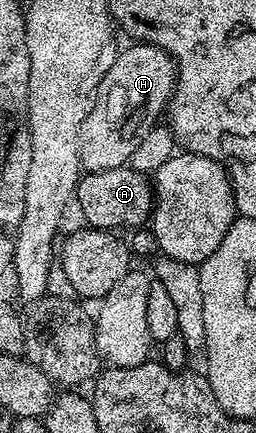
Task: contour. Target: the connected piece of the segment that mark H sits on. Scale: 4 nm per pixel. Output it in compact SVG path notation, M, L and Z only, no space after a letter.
M138 42L130 44L130 46L127 49L122 48L118 52L115 63L111 65L110 70L100 81L97 96L79 129L81 166L84 172L94 173L126 166L132 151L135 151L136 144L143 139L151 126L162 118L173 95L177 82L177 66L173 58L157 45Z

